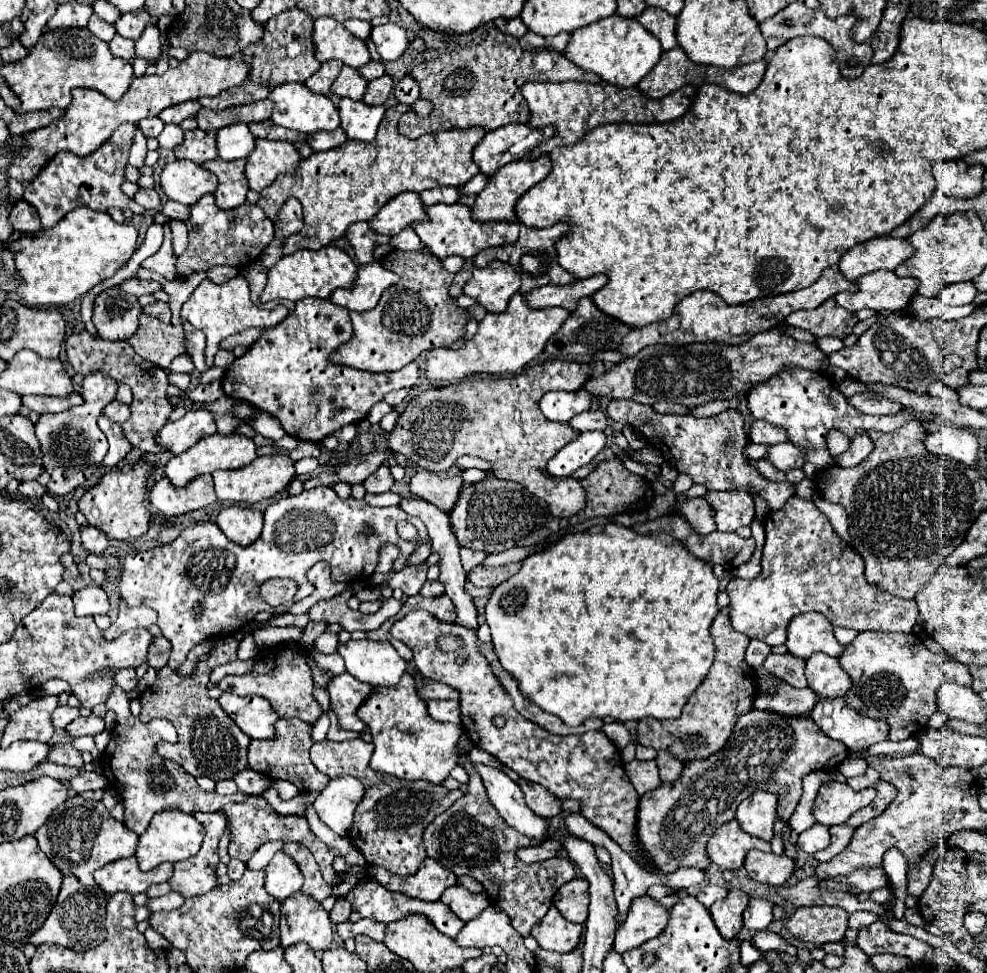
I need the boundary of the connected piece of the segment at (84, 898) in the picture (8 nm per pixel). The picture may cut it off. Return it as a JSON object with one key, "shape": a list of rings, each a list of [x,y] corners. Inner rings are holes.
{"shape":[[[65,876],[59,896],[55,900],[55,906],[49,912],[49,918],[43,922],[43,926],[29,936],[29,944],[41,946],[41,944],[59,944],[65,948],[73,948],[77,952],[89,950],[97,942],[101,944],[101,938],[105,936],[105,902],[107,894],[101,888],[89,888],[81,886],[77,878]]]}

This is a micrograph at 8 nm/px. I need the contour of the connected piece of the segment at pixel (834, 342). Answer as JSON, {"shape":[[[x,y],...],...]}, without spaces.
{"shape":[[[817,338],[817,346],[819,346],[827,356],[845,348],[843,340],[837,340],[837,338]]]}

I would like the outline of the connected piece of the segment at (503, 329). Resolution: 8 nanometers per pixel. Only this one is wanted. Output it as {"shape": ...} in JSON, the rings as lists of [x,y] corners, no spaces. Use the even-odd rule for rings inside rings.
{"shape":[[[517,292],[511,296],[505,312],[487,314],[479,322],[479,330],[473,336],[473,340],[465,342],[457,350],[435,348],[435,350],[427,352],[427,362],[425,362],[423,374],[427,380],[453,382],[453,380],[461,380],[469,374],[497,374],[499,376],[499,374],[517,372],[543,352],[545,342],[553,336],[553,332],[557,332],[561,328],[561,322],[565,322],[567,316],[569,316],[569,312],[565,312],[563,308],[543,308],[543,310],[529,308],[527,302],[523,300],[523,296]]]}

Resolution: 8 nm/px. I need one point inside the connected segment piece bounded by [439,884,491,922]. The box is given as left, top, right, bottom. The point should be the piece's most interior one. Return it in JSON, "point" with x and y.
{"point":[465,904]}

